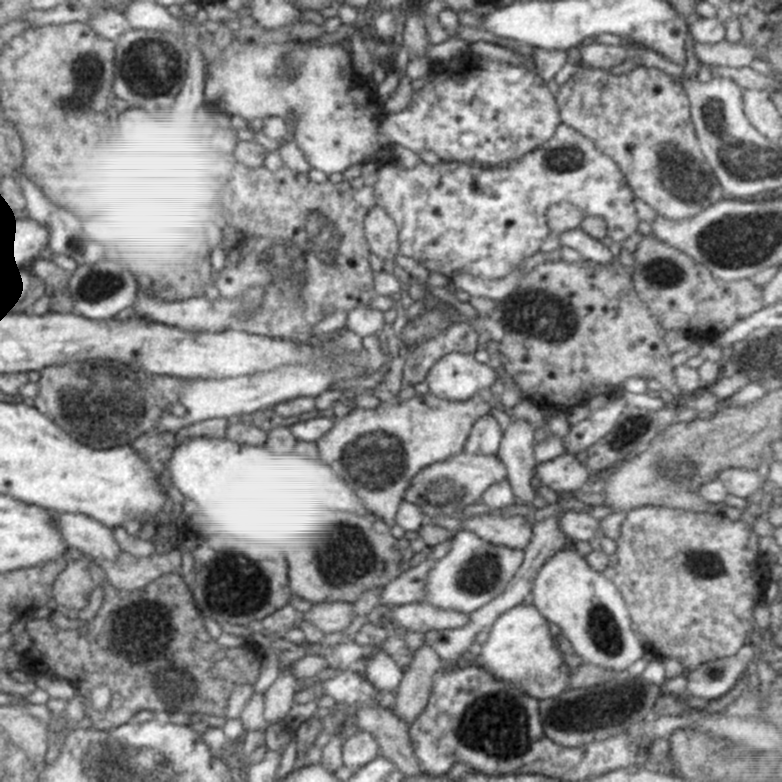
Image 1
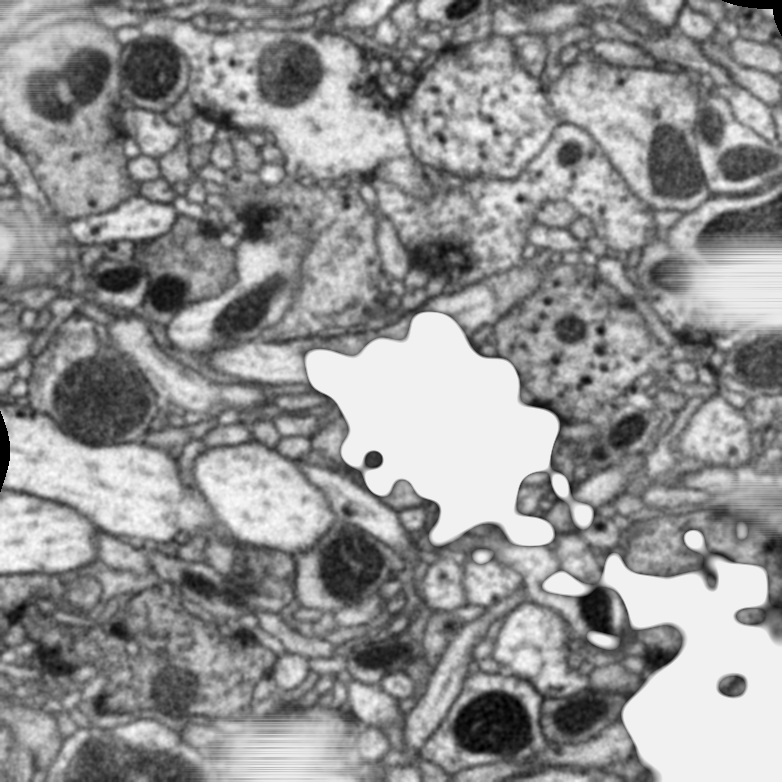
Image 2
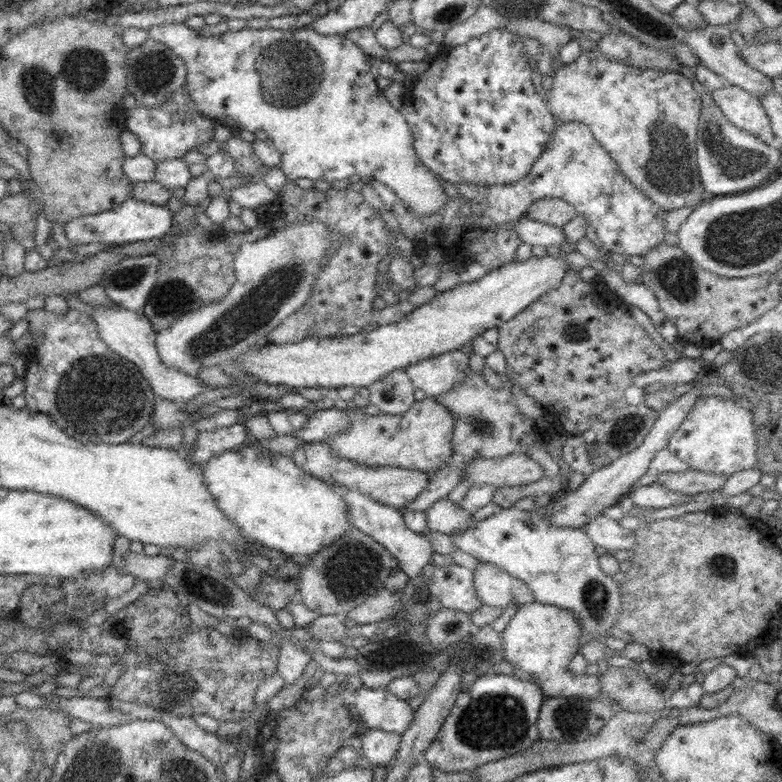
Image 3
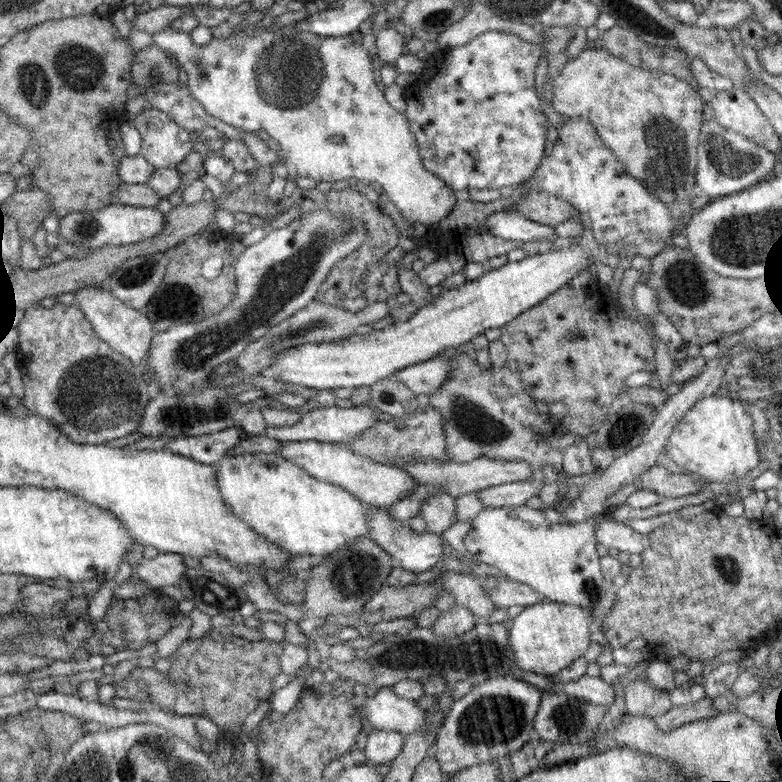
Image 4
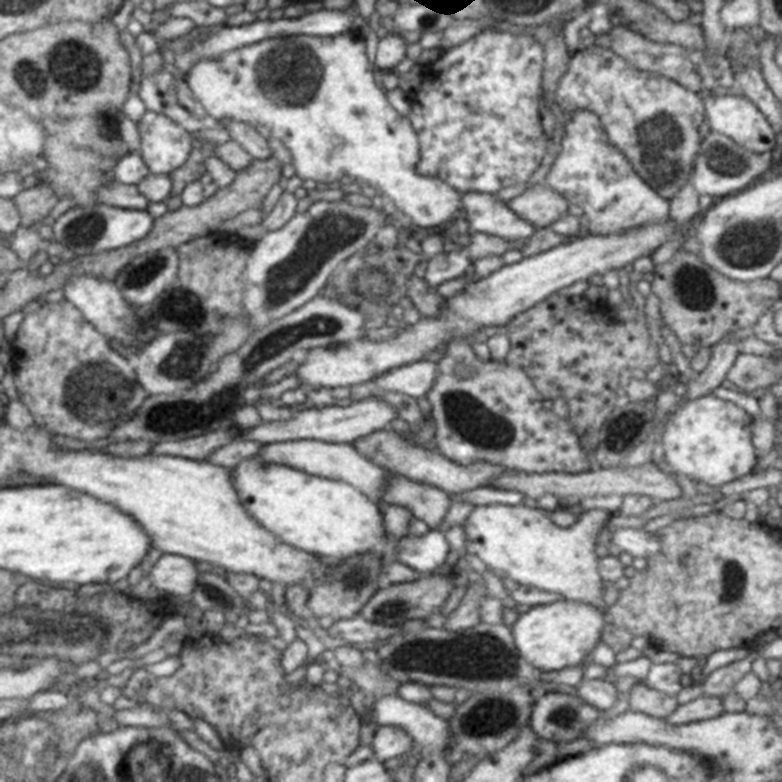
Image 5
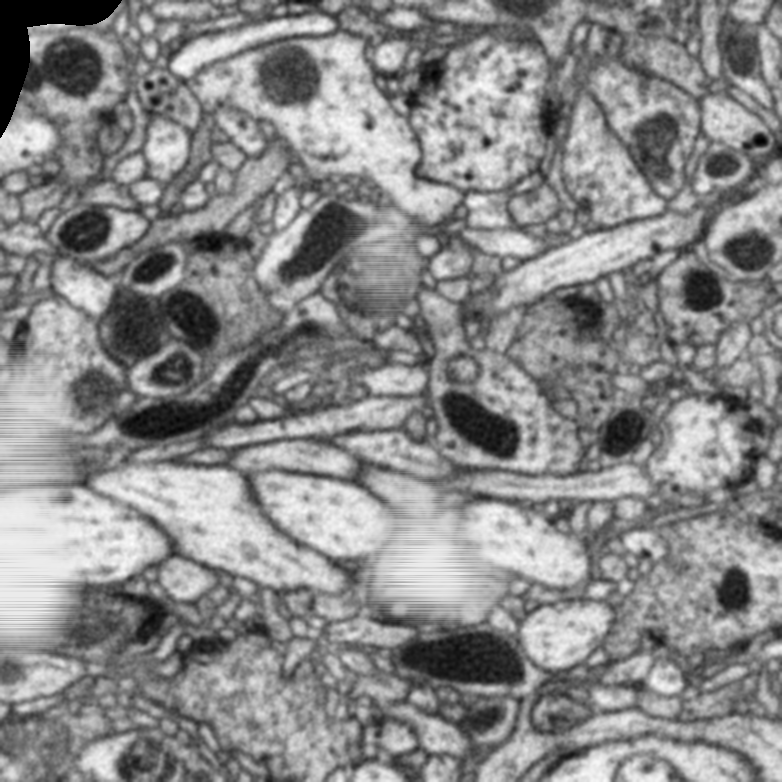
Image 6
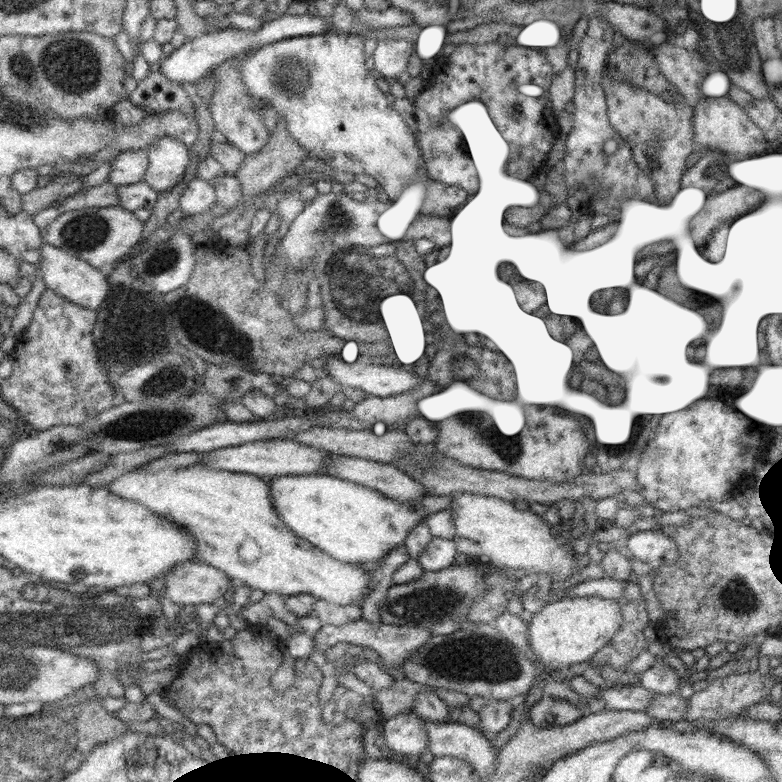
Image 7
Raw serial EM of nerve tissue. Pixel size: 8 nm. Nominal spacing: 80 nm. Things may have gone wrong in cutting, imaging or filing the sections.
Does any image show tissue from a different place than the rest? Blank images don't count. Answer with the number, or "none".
none

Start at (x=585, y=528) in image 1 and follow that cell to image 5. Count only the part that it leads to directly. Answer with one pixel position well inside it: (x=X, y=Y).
(x=636, y=543)

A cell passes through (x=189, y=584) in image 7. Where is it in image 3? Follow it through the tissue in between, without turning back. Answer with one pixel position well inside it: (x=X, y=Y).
(x=138, y=565)

